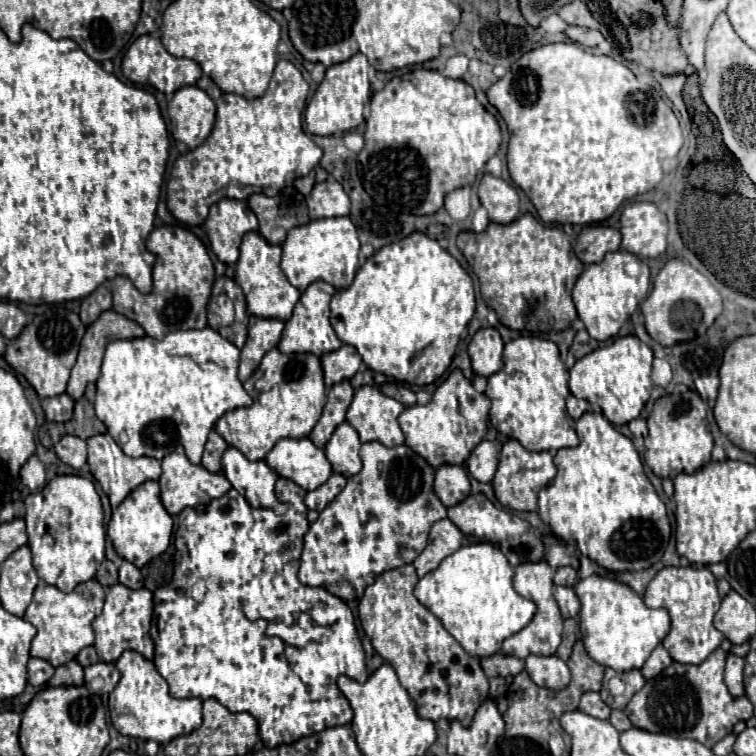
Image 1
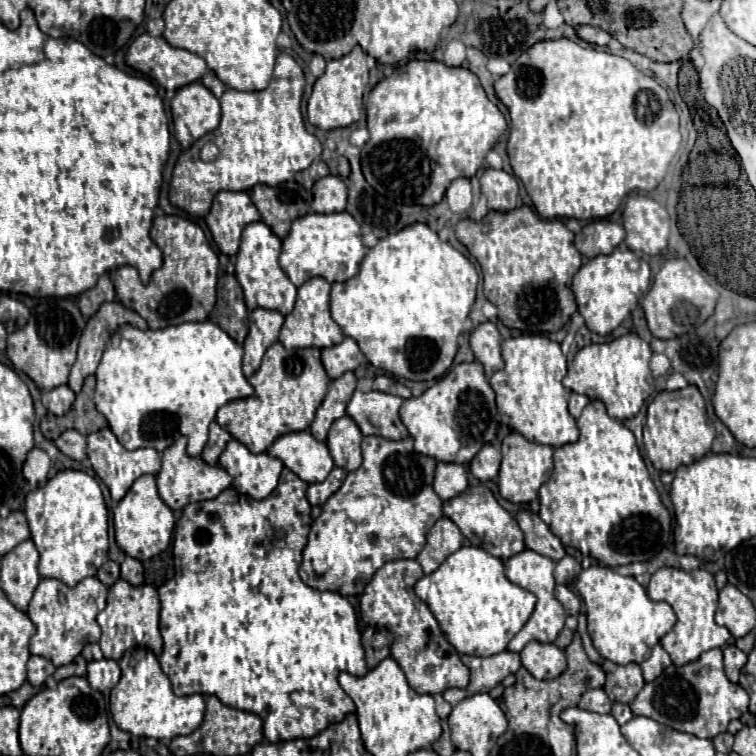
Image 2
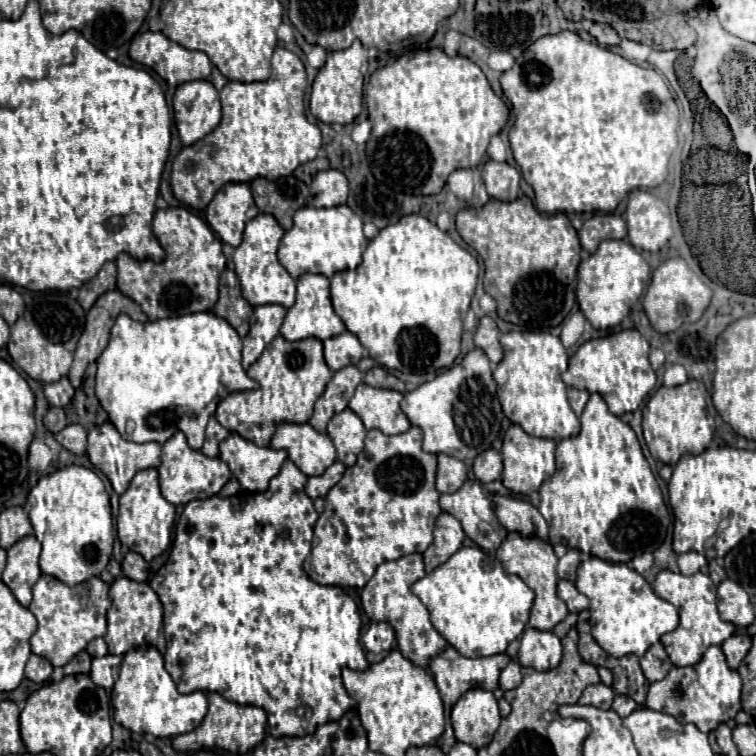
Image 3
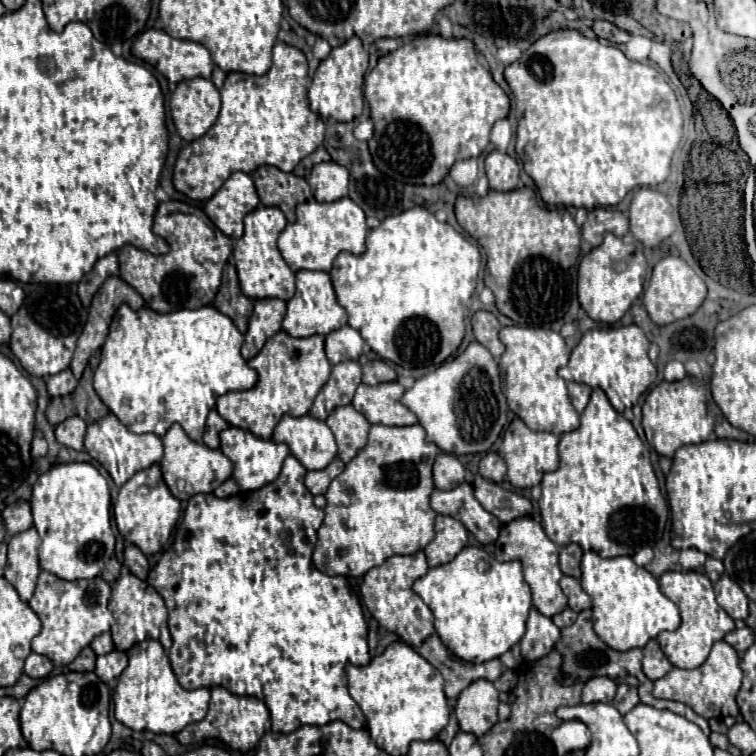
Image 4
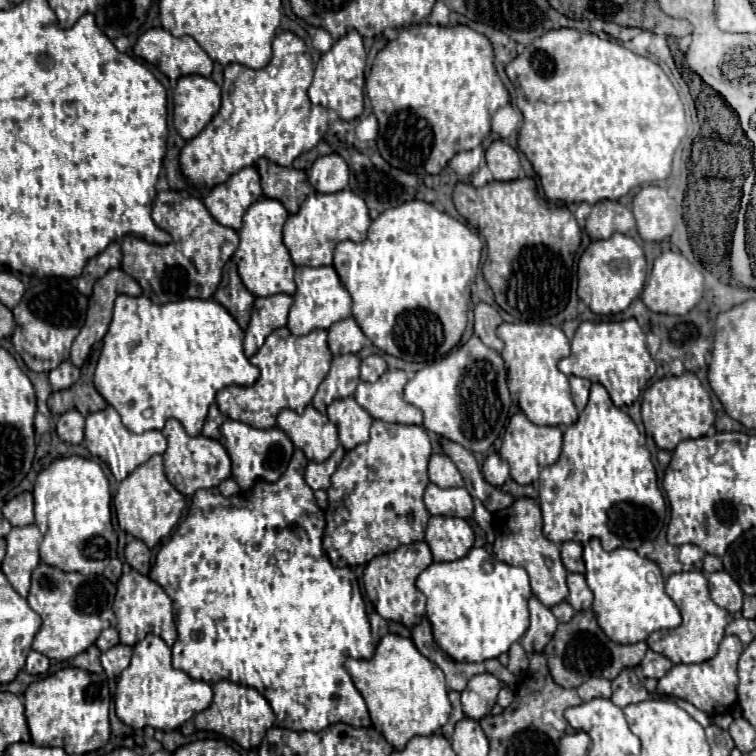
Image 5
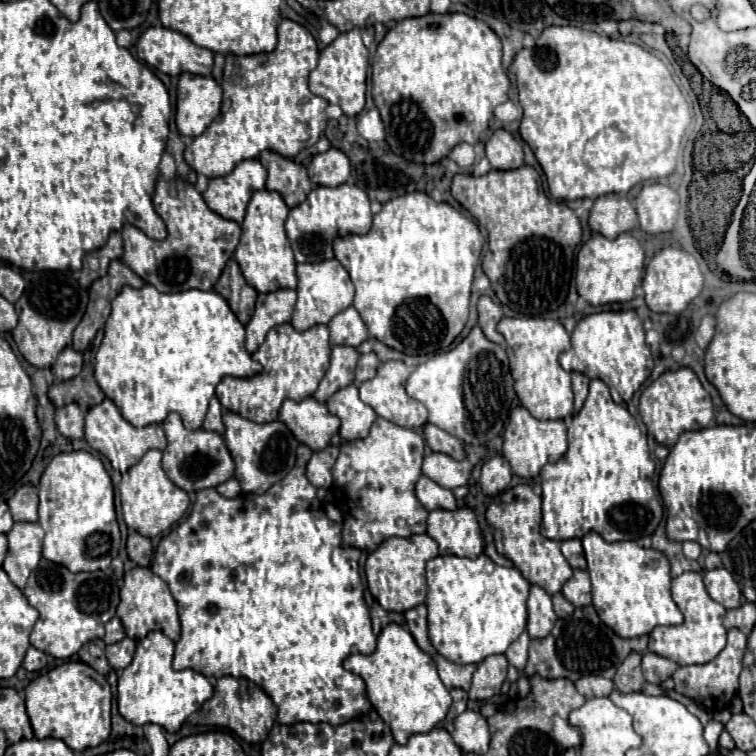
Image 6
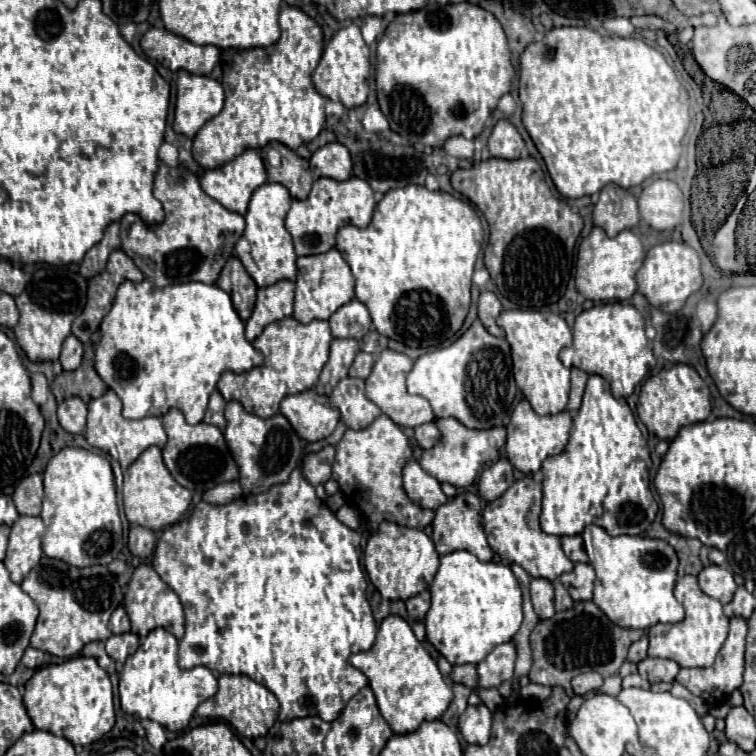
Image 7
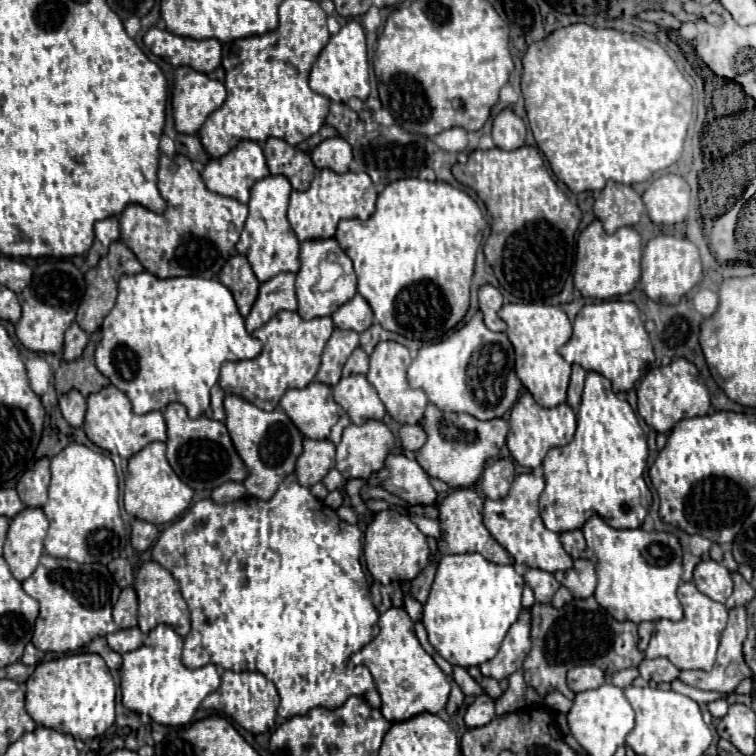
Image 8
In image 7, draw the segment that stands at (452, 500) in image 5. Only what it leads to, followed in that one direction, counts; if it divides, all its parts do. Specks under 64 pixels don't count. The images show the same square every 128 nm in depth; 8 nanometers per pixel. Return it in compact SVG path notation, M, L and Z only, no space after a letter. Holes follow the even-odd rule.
M410 460L402 468L402 478L406 486L406 494L414 504L422 504L422 508L436 510L440 504L444 504L448 498L440 490L440 484L436 478L426 474L416 460Z

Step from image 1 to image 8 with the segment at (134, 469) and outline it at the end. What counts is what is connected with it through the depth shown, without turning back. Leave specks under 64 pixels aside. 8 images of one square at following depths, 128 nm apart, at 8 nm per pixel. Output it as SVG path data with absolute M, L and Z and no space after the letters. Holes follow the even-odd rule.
M112 384L102 388L96 394L90 394L86 402L88 402L86 422L84 422L86 436L109 454L117 454L120 458L130 458L136 452L140 452L140 448L144 448L146 444L154 440L162 440L162 442L166 440L166 424L164 424L162 412L134 414L128 396Z

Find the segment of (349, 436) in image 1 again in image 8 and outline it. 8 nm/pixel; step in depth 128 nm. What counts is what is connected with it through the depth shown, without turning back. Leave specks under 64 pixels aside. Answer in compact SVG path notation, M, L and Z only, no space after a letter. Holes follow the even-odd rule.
M364 374L342 378L334 386L334 400L344 408L354 424L364 424L366 420L382 420L382 400Z

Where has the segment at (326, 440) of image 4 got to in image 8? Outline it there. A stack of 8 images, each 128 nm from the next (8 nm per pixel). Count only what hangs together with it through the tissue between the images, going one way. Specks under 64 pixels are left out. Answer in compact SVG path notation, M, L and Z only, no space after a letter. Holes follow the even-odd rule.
M310 382L302 390L286 390L280 408L290 416L306 438L328 438L332 426L342 416L340 404L332 398L332 388L322 382Z

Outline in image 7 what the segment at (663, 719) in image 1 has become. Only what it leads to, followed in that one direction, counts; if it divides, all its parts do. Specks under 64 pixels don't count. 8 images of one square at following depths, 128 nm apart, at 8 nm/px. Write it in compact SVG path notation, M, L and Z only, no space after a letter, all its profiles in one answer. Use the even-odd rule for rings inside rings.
M732 616L730 618L730 632L728 638L724 642L724 646L720 648L714 666L710 668L682 668L676 676L676 680L686 686L692 694L700 696L708 706L718 706L722 702L726 702L726 698L730 696L732 690L742 686L742 674L744 674L744 646L746 646L746 634L748 634L748 624L744 618Z

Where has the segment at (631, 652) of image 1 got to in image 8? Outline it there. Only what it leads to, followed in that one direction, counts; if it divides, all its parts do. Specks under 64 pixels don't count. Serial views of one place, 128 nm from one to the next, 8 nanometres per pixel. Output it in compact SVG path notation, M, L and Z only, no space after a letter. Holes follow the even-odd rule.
M592 516L584 526L582 532L586 536L588 548L594 552L594 564L598 574L598 586L594 592L596 602L616 620L630 620L630 622L644 622L644 620L680 620L682 618L682 604L676 596L678 584L682 580L682 548L674 534L670 532L646 532L642 528L636 530L616 530L608 526L600 516Z

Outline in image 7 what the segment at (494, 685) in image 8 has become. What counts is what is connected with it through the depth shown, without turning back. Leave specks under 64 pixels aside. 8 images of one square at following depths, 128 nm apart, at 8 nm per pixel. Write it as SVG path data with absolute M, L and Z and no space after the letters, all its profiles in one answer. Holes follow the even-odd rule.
M460 664L460 666L452 666L452 674L450 674L452 682L460 682L468 688L476 688L478 686L478 672L474 664Z

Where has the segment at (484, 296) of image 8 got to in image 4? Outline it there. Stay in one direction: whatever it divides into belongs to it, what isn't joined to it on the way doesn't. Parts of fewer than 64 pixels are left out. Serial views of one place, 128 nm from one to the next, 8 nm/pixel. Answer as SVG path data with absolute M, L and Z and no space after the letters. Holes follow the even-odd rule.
M478 310L474 316L472 316L472 330L474 330L474 336L480 344L484 344L492 356L500 358L502 352L504 352L504 344L500 342L498 338L498 332L500 332L500 322L498 318L492 314L492 312L486 312L486 310Z

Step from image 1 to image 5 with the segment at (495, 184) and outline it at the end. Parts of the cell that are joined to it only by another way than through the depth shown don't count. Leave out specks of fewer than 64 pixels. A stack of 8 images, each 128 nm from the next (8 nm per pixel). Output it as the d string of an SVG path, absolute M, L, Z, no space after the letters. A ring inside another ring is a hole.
M502 138L494 140L486 150L486 162L496 180L514 180L520 176L520 158L518 152L506 144Z

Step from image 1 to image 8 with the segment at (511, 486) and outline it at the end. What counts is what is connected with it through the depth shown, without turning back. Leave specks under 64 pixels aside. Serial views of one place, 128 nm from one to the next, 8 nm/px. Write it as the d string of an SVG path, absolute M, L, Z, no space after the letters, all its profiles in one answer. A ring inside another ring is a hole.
M526 392L518 398L518 402L512 408L510 432L506 436L506 444L508 444L508 450L510 450L512 458L518 464L522 464L526 468L538 468L542 464L546 452L550 448L568 444L572 440L574 432L576 432L576 414L566 402L558 404L556 408L542 408L534 402L532 394Z

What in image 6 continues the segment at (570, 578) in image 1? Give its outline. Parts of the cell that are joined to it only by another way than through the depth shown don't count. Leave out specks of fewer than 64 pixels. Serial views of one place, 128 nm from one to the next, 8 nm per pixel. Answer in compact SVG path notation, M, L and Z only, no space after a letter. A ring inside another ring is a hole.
M572 538L572 540L564 540L562 542L562 554L568 560L568 564L576 570L576 568L586 568L586 558L584 558L584 550L582 550L582 540Z

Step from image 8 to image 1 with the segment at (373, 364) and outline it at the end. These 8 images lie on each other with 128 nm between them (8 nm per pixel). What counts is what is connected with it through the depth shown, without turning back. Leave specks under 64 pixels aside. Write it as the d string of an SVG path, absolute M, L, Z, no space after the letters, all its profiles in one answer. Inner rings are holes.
M362 386L346 412L346 420L356 428L362 442L378 440L384 446L398 446L404 442L404 432L398 426L398 414L404 404L382 394L376 386Z

